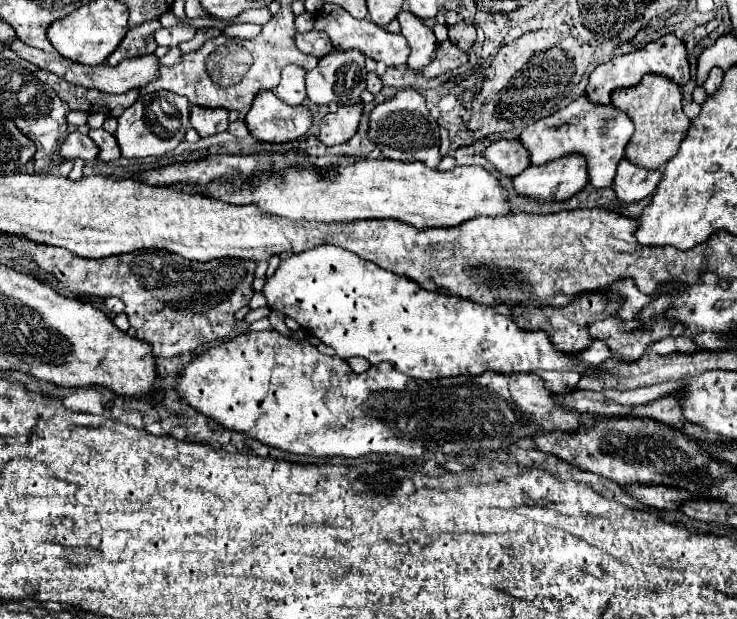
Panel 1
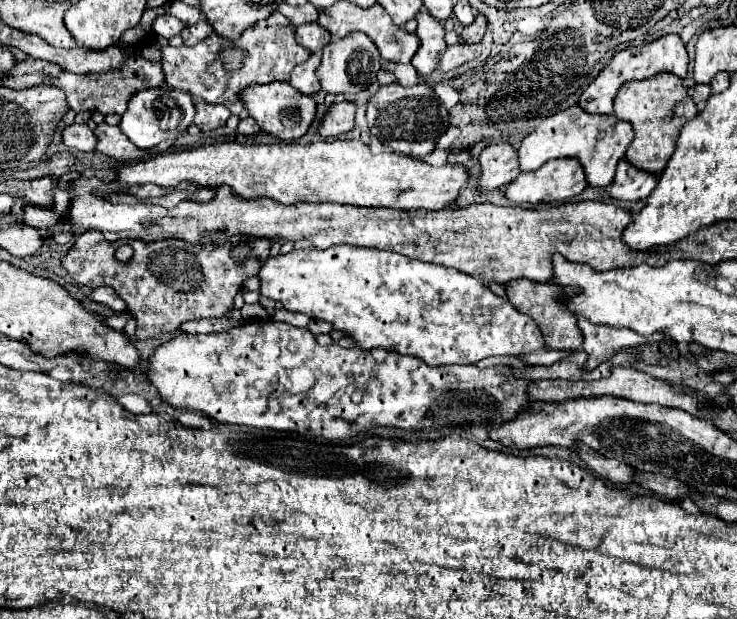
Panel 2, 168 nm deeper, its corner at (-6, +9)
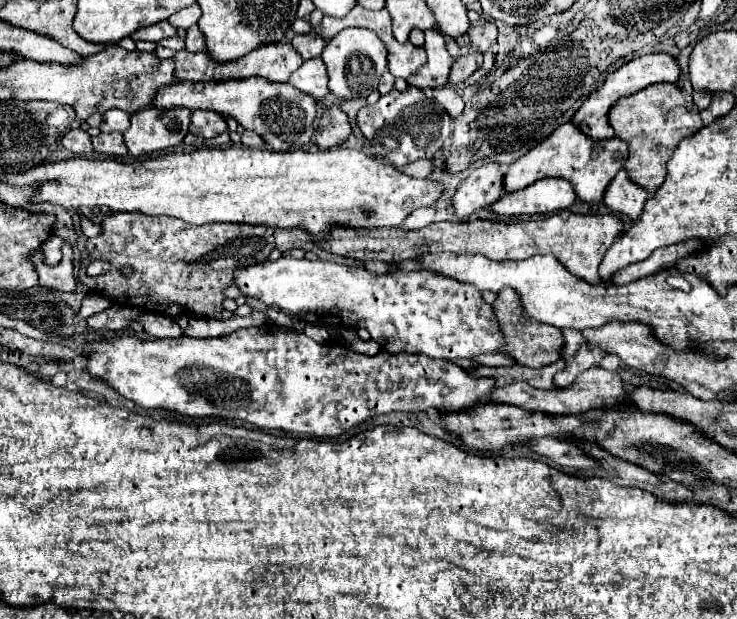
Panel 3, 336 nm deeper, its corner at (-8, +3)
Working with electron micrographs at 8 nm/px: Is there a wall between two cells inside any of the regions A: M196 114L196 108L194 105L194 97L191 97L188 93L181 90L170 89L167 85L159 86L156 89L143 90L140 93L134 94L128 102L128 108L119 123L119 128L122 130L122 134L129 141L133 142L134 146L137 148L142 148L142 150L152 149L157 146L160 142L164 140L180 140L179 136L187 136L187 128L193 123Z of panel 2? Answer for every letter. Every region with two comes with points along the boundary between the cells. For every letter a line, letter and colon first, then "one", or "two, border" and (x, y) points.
A: one

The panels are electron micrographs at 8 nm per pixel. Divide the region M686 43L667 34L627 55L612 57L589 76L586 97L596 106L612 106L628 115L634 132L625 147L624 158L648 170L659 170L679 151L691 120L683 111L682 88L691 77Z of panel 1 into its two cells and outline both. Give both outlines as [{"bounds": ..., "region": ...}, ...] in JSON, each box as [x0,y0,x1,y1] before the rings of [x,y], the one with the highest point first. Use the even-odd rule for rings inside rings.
[{"bounds":[586,34,691,106],"region":[[[667,34],[644,47],[637,47],[636,50],[632,50],[627,55],[613,56],[611,60],[596,67],[595,71],[589,76],[589,83],[586,86],[586,97],[589,98],[591,104],[596,106],[609,105],[615,90],[639,86],[641,79],[647,74],[660,75],[670,79],[672,83],[684,86],[691,77],[687,58],[686,43],[674,34]]]},{"bounds":[611,74,691,170],"region":[[[647,74],[639,86],[615,90],[611,96],[612,106],[628,115],[634,132],[625,147],[624,158],[634,165],[648,170],[659,170],[679,151],[681,141],[690,127],[691,120],[683,111],[682,88],[660,75]]]}]

